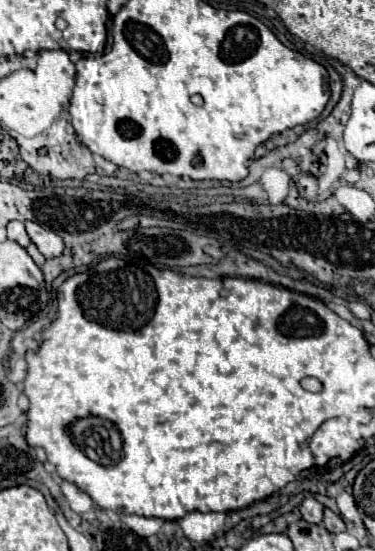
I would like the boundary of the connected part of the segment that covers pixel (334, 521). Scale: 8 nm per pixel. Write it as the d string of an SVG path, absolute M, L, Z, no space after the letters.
M325 508L323 524L325 524L325 528L327 528L331 534L339 534L339 532L343 532L343 530L345 530L345 524L343 524L341 516L339 516L339 514L335 514L335 512L333 512L333 510L329 510L329 508Z

